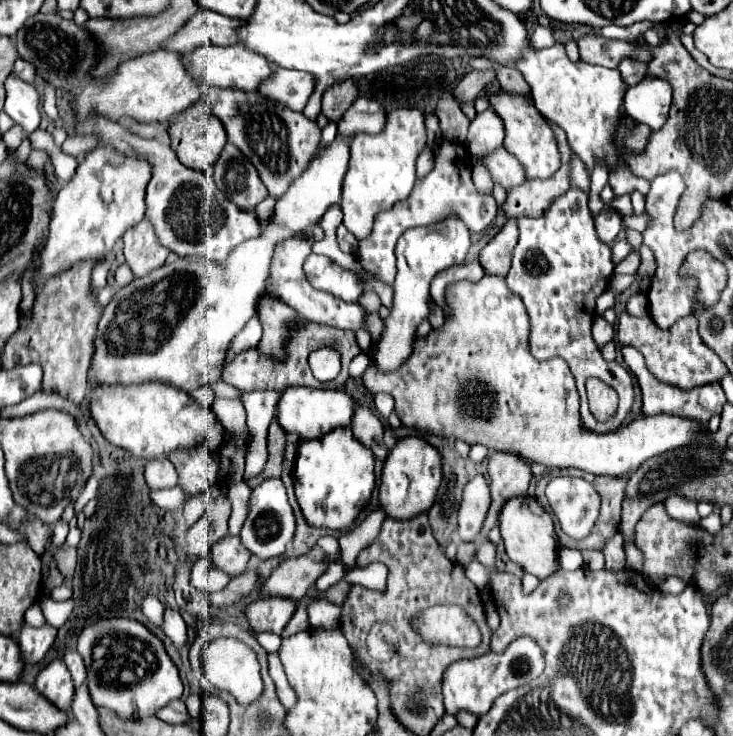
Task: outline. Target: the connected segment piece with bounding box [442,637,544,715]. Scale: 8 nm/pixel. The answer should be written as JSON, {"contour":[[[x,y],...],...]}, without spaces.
{"contour":[[[520,637],[518,641],[514,641],[510,645],[510,649],[506,649],[506,653],[486,653],[482,657],[474,657],[474,659],[462,659],[452,663],[443,675],[442,681],[442,697],[444,697],[444,709],[446,713],[456,713],[460,709],[472,711],[474,715],[482,715],[486,713],[494,699],[510,689],[516,687],[524,687],[530,681],[534,681],[534,677],[538,677],[544,669],[544,661],[542,661],[542,651],[538,649],[538,645],[534,645],[534,641],[530,641],[530,637]]]}

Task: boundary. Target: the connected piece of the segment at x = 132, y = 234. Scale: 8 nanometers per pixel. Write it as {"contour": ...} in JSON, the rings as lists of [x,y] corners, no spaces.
{"contour":[[[146,217],[140,223],[132,225],[124,233],[122,241],[124,241],[126,263],[130,265],[130,269],[134,271],[136,277],[142,277],[142,275],[158,269],[160,265],[164,265],[164,261],[170,253],[164,245],[158,243],[156,231]]]}

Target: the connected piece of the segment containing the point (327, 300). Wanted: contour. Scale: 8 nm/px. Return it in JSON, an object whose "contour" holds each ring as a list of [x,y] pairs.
{"contour":[[[288,239],[288,241],[282,241],[282,243],[276,245],[274,257],[272,257],[272,263],[270,263],[270,277],[266,281],[266,291],[272,297],[282,299],[286,305],[290,305],[306,321],[324,323],[324,325],[330,325],[330,327],[336,327],[336,329],[352,329],[352,331],[362,327],[366,311],[358,303],[346,303],[346,301],[338,299],[330,293],[314,289],[306,281],[302,265],[304,265],[306,257],[310,255],[310,245],[312,245],[312,241],[298,241],[298,239]]]}

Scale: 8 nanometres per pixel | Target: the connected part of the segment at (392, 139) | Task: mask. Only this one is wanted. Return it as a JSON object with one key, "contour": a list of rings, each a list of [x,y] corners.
{"contour":[[[394,109],[386,115],[386,125],[378,135],[370,133],[356,133],[350,143],[350,163],[346,177],[342,181],[342,213],[344,213],[344,225],[346,229],[356,237],[368,237],[374,217],[380,211],[390,209],[396,201],[406,199],[410,195],[410,189],[416,181],[416,159],[420,151],[426,147],[426,129],[424,129],[424,113],[418,109]]]}

